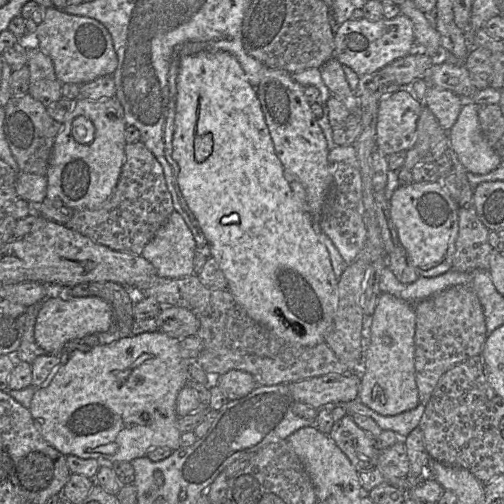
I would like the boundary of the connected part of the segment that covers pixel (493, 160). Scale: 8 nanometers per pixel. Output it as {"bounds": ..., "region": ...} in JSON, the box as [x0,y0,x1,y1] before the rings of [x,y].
{"bounds":[448,103,502,175],"region":[[[465,103],[457,121],[448,131],[449,148],[452,148],[465,169],[473,174],[484,175],[496,169],[502,157],[484,137],[475,103]]]}

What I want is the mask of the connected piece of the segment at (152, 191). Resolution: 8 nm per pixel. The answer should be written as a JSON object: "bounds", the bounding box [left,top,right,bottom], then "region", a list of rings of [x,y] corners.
{"bounds":[65,141,173,255],"region":[[[139,141],[126,143],[125,159],[120,178],[108,200],[95,210],[74,210],[73,216],[65,225],[112,250],[141,255],[146,244],[152,240],[173,211],[173,200],[167,188],[163,168],[153,153],[143,142]]]}

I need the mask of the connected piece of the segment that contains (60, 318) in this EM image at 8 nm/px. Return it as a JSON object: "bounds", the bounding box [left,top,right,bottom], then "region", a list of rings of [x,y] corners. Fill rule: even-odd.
{"bounds":[34,285,113,353],"region":[[[51,285],[51,293],[43,301],[38,313],[34,329],[35,341],[47,353],[59,353],[68,342],[106,332],[111,326],[113,308],[107,301],[96,296],[65,296],[69,288],[71,287]]]}

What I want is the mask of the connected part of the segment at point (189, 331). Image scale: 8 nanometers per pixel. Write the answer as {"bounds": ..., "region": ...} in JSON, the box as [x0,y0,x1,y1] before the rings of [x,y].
{"bounds":[156,306,200,339],"region":[[[163,306],[156,316],[156,321],[158,331],[176,339],[194,336],[200,327],[200,321],[196,315],[179,306]]]}

